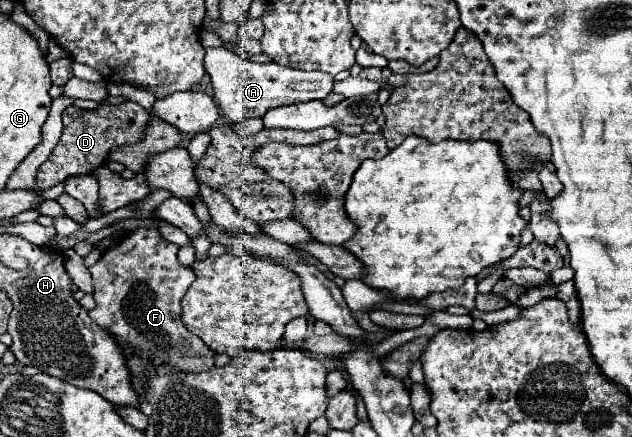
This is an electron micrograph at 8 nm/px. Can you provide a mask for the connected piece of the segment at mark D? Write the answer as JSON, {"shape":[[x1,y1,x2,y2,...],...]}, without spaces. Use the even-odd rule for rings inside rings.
{"shape":[[123,102,119,106,103,104,95,112,87,112,77,106,67,106,61,116,63,116,61,140,53,148,51,156,41,164,35,176,35,184,41,190,49,190,69,176,91,172,95,166,107,162,107,154,113,146,133,144,141,140,141,134,151,118,151,114,135,102]]}

